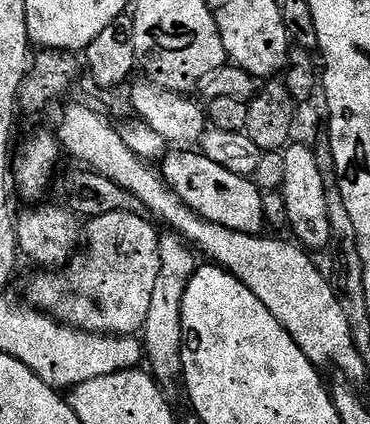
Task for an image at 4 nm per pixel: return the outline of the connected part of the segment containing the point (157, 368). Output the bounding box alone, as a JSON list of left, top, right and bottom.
[140,232,200,382]

